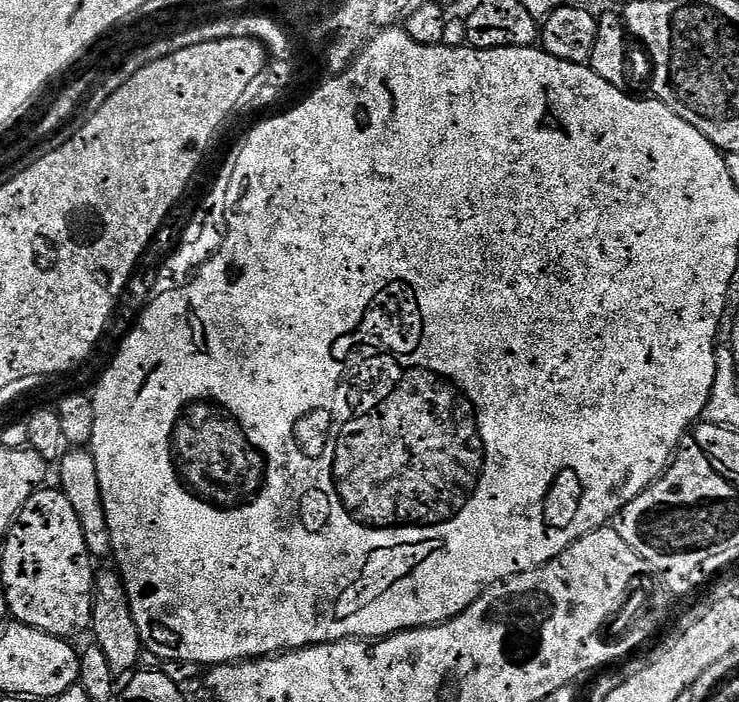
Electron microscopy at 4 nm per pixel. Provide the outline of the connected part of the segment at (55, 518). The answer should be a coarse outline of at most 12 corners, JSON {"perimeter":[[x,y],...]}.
{"perimeter":[[63,491],[11,533],[19,623],[63,638],[94,624],[97,569]]}

